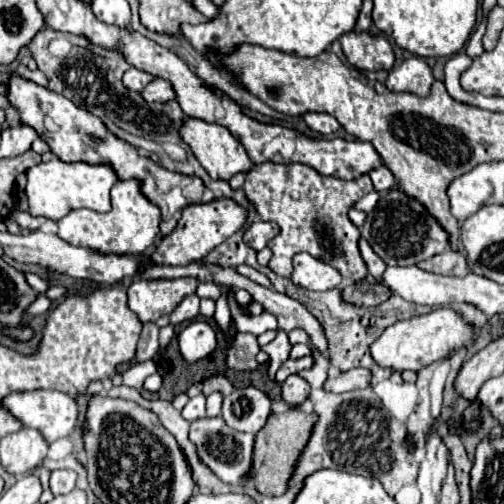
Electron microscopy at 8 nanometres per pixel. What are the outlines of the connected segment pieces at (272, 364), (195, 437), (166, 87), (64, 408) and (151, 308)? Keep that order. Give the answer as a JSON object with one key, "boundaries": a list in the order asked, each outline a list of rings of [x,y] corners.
{"boundaries":[[[[277,328],[275,340],[269,342],[269,344],[265,344],[265,346],[261,346],[261,350],[269,354],[269,358],[271,358],[271,360],[269,360],[269,378],[273,380],[277,368],[289,358],[291,342],[289,342],[289,338],[287,338],[287,332],[281,330],[281,328]]],[[[199,418],[189,426],[189,440],[197,446],[197,456],[203,460],[215,476],[219,476],[227,484],[245,484],[251,472],[251,458],[253,458],[253,442],[255,436],[247,432],[237,432],[225,424],[223,418]]],[[[155,78],[155,80],[151,80],[151,84],[147,84],[147,88],[141,92],[141,96],[147,102],[169,102],[175,98],[175,92],[173,92],[171,84],[167,84],[167,80]]],[[[31,390],[31,392],[13,392],[3,398],[3,408],[15,416],[25,428],[35,428],[43,434],[47,442],[55,442],[73,432],[77,420],[77,404],[69,394],[57,390]]],[[[133,278],[129,286],[129,308],[141,322],[157,322],[159,316],[171,314],[183,298],[195,294],[197,284],[199,280],[195,278]]]]}

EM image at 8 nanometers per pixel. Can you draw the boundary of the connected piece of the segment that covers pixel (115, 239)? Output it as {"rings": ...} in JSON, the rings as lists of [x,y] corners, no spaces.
{"rings":[[[123,180],[111,188],[111,212],[97,214],[93,210],[73,210],[63,220],[57,222],[57,236],[71,246],[81,246],[89,250],[97,250],[101,254],[131,254],[137,256],[145,252],[155,238],[159,236],[161,212],[155,204],[151,204],[139,190],[137,180]]]}

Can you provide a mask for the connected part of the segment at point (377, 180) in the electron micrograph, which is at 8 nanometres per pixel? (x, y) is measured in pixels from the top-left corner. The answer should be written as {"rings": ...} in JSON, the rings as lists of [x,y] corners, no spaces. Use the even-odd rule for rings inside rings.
{"rings":[[[381,166],[381,168],[377,168],[377,170],[371,170],[369,176],[371,176],[373,186],[375,186],[377,192],[387,192],[387,190],[391,190],[391,188],[397,186],[395,176],[391,174],[391,170],[389,170],[387,166]]]}

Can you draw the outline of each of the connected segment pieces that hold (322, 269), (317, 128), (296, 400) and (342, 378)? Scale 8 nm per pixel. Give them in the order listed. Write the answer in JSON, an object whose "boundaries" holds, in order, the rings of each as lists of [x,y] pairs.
{"boundaries":[[[[301,252],[293,258],[293,276],[291,280],[297,286],[303,286],[307,290],[329,290],[329,288],[337,288],[343,282],[343,276],[331,268],[329,264],[325,264],[323,260]]],[[[307,112],[303,120],[313,132],[319,132],[323,136],[329,136],[339,130],[339,122],[331,114],[325,114],[325,112]]],[[[297,374],[289,376],[289,378],[281,384],[281,390],[283,390],[283,392],[281,392],[283,402],[289,404],[291,408],[301,406],[301,404],[309,398],[309,384],[307,384],[301,376],[297,376]]],[[[353,368],[349,372],[337,372],[331,374],[325,382],[325,388],[329,392],[347,392],[357,388],[367,388],[371,382],[371,370],[367,368]]]]}

